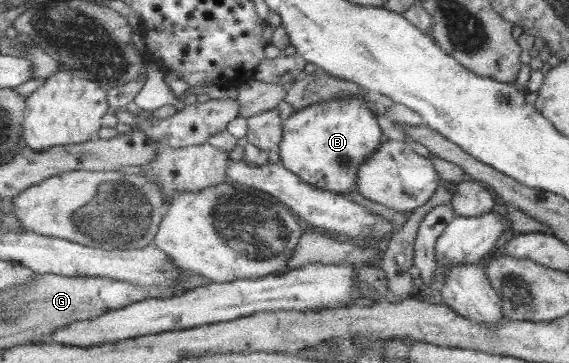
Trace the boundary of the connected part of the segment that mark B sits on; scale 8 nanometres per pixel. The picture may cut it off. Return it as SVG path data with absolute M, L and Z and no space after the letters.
M360 97L337 99L296 110L285 121L284 140L280 146L282 163L292 172L299 174L300 178L306 182L324 190L348 196L349 192L359 188L359 172L362 165L383 145L386 139L384 127L384 121L376 116L376 111L372 111L372 107L366 103L366 99L360 99Z

